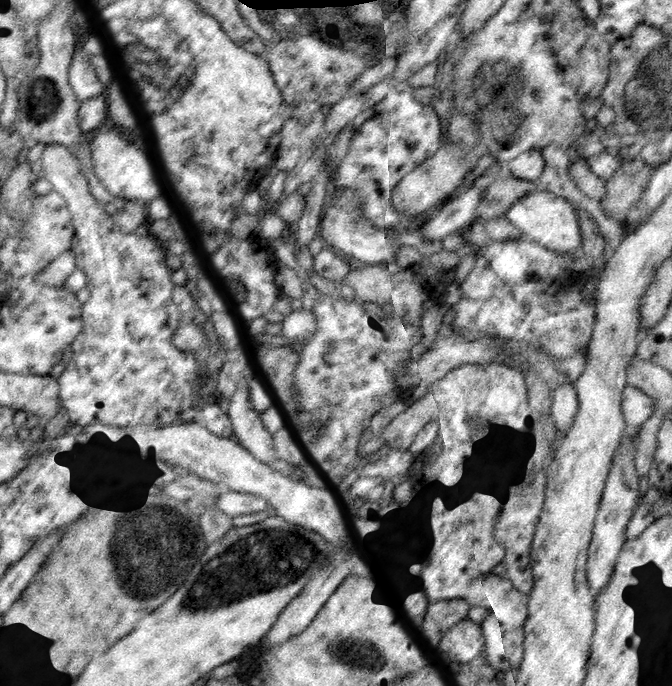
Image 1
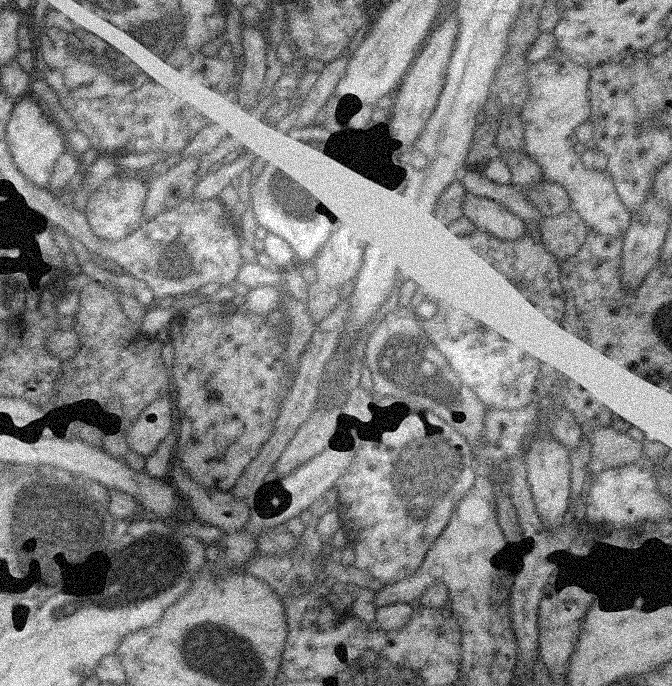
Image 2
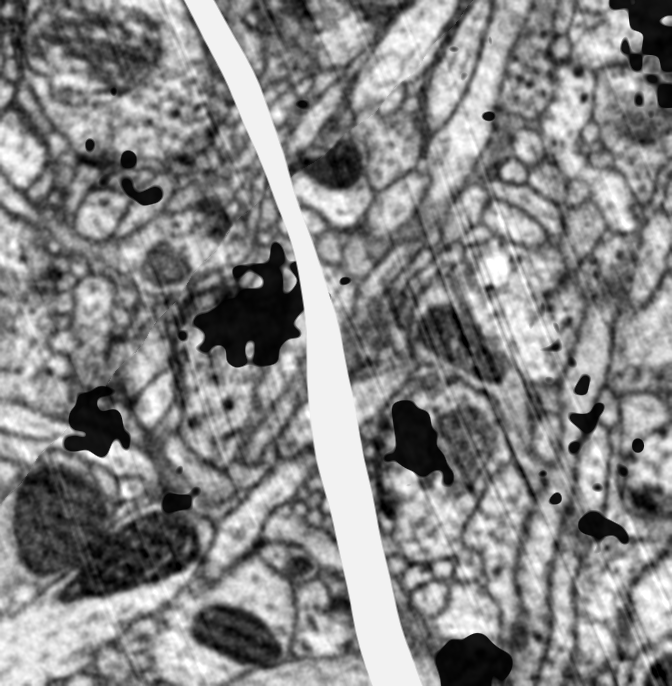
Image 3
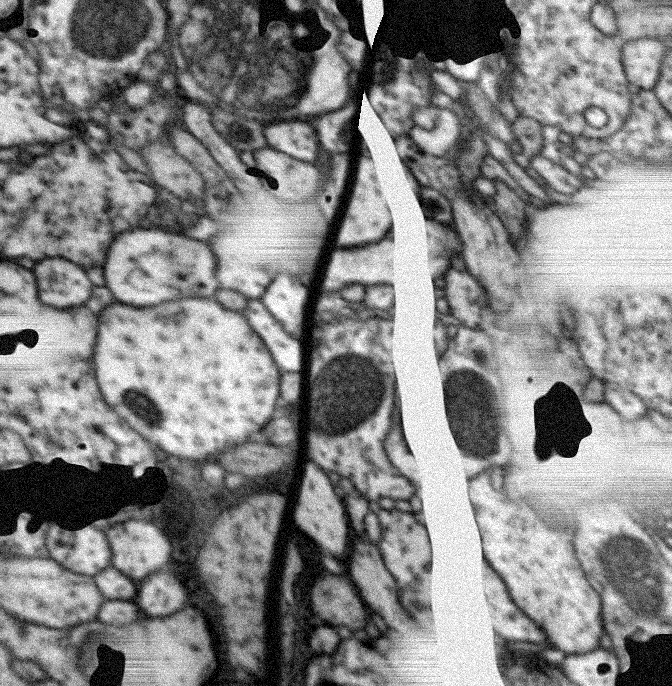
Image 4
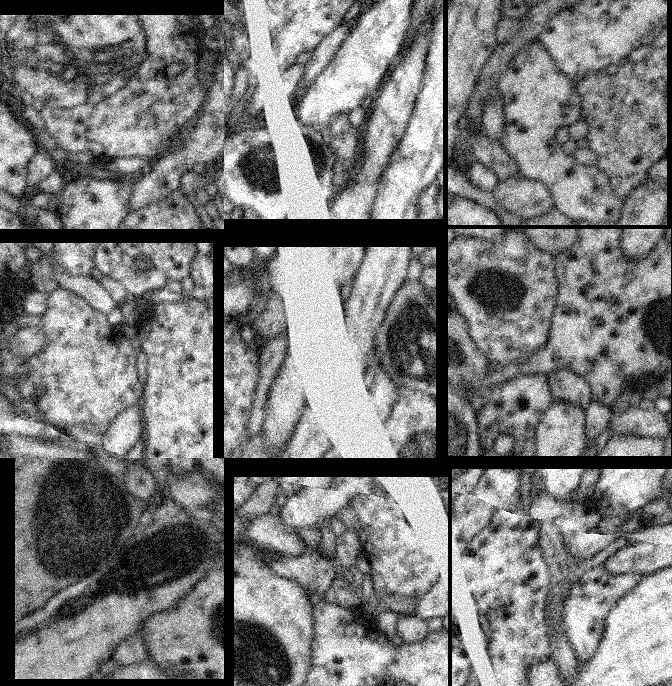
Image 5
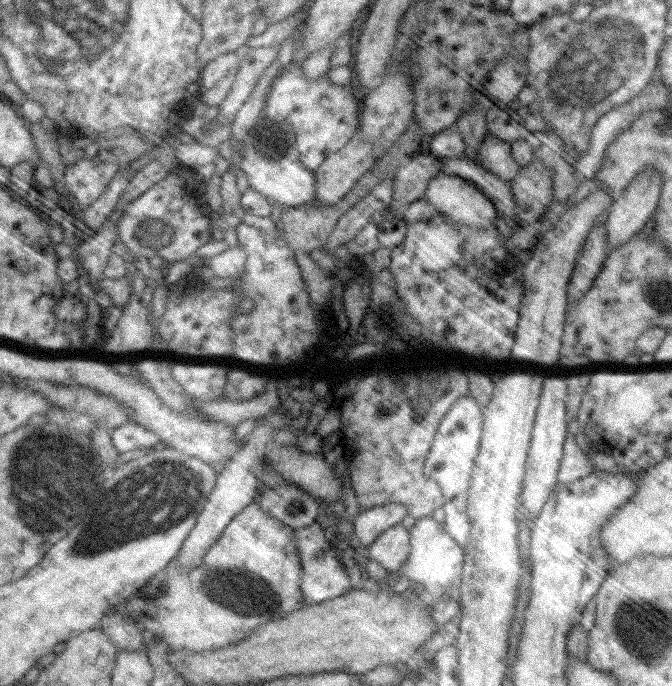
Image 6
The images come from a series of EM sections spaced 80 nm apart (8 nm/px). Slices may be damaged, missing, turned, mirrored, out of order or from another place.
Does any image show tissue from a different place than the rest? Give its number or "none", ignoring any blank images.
4

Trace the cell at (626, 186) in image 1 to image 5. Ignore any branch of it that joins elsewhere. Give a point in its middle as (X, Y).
(556, 233)

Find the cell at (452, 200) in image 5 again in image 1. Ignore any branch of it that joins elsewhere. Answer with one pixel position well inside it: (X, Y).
(551, 221)

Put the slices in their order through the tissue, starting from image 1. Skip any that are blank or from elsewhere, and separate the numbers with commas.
1, 6, 3, 2, 5

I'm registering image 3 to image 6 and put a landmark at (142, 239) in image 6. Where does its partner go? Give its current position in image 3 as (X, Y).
(155, 275)

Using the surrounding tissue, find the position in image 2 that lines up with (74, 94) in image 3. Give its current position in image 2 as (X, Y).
(90, 87)

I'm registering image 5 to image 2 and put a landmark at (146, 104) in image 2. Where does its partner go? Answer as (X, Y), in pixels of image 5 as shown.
(118, 114)

